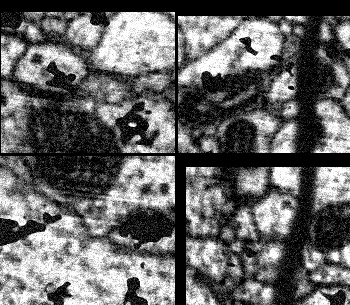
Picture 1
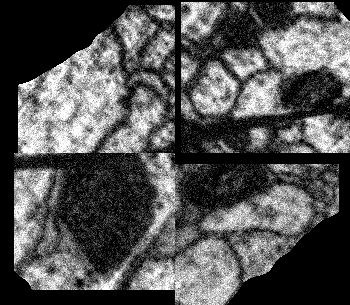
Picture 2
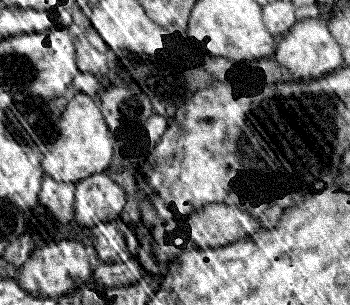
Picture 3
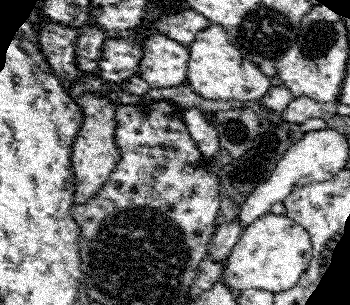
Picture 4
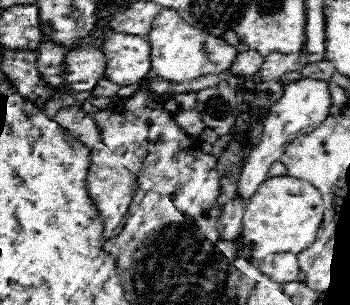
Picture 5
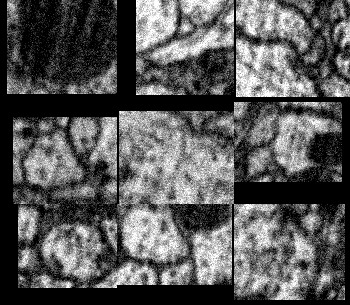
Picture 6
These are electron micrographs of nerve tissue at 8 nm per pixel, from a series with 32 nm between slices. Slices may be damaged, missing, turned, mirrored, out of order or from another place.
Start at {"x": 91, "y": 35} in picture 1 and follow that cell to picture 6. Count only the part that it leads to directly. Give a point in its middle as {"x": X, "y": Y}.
{"x": 82, "y": 130}

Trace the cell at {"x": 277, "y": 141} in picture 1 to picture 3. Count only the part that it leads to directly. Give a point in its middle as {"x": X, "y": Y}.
{"x": 85, "y": 147}

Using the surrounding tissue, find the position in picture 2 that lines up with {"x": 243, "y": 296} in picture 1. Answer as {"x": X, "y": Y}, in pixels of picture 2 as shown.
{"x": 145, "y": 60}

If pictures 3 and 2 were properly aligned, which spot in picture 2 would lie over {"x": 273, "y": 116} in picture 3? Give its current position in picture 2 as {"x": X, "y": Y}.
{"x": 134, "y": 211}

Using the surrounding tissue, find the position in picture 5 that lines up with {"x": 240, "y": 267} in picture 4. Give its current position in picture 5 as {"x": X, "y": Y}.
{"x": 256, "y": 236}

